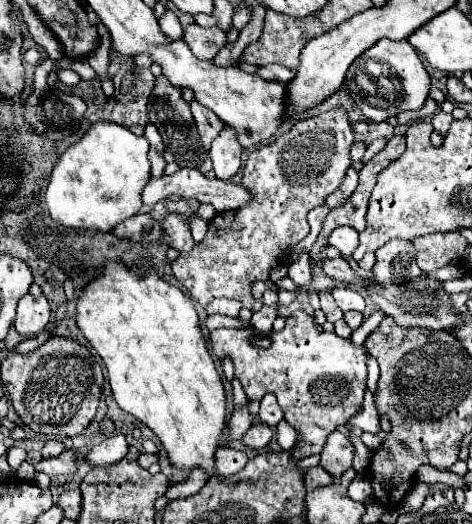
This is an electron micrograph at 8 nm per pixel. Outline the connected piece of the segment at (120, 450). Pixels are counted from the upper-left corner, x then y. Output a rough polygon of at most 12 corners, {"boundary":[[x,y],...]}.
{"boundary":[[114,434],[94,446],[84,460],[106,468],[128,452],[126,436]]}

